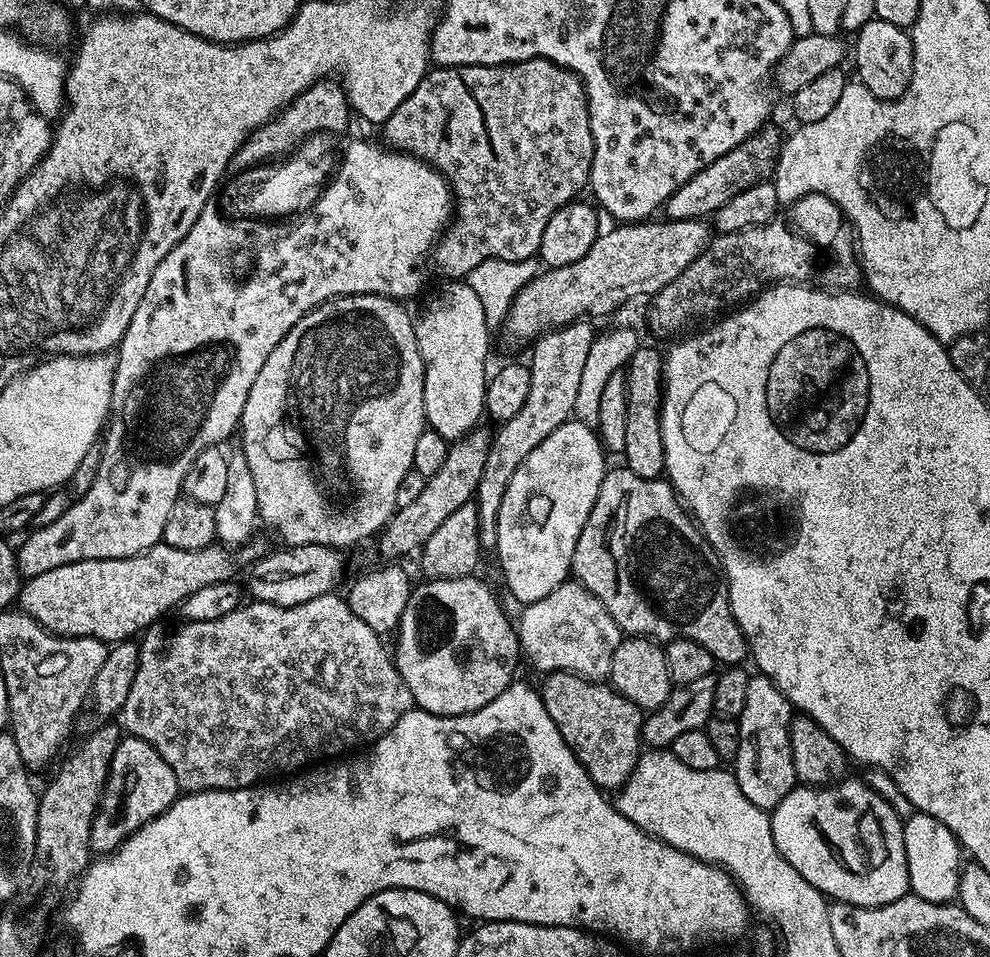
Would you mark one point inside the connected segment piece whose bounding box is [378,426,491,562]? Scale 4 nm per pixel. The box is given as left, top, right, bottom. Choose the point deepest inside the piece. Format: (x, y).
(408, 529)

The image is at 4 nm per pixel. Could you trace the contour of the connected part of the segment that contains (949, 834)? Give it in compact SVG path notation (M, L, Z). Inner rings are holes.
M913 811L904 820L904 845L911 891L930 902L947 904L955 901L962 867L962 849L956 835L945 824L938 822L938 818L930 818L930 814L925 812Z

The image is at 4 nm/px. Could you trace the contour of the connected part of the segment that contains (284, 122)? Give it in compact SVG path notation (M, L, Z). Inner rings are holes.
M332 78L317 80L302 95L285 106L273 120L266 121L258 131L249 136L248 141L236 151L231 167L236 170L250 169L287 157L293 149L316 132L343 134L348 128L348 116L350 117L348 93L343 87Z

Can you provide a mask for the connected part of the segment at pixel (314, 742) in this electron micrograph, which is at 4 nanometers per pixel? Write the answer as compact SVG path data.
M336 595L310 598L310 602L285 608L257 600L245 603L230 614L222 614L222 618L210 618L210 622L184 620L181 628L167 628L164 622L153 624L139 641L138 670L134 674L134 686L130 686L130 694L124 703L122 719L127 735L147 740L156 747L158 754L166 758L170 770L174 770L174 778L185 793L250 788L267 781L264 780L267 776L276 776L279 772L292 774L305 766L339 757L336 755L343 748L352 748L355 744L368 746L379 740L387 734L390 726L394 726L394 722L398 722L398 718L402 718L402 714L406 714L414 706L410 686L402 682L389 649L387 652L380 641L383 640L381 633L370 630L370 626L366 626L366 622L362 622L362 618L358 618L358 614L350 610L347 599L343 595Z

